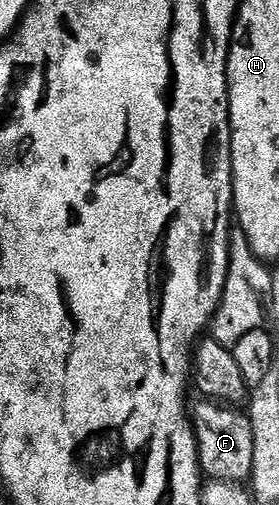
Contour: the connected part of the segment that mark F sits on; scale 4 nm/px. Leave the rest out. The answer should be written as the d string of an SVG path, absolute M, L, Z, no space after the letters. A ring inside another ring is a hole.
M197 401L197 404L192 404L191 407L191 418L193 421L193 432L195 433L195 437L197 438L197 456L199 457L199 461L201 462L202 472L210 480L219 482L219 483L235 483L238 485L244 484L246 480L249 479L249 474L251 473L251 460L254 458L255 454L255 437L251 437L251 421L249 420L248 414L244 410L234 409L231 407L222 407L216 403L210 403L208 401Z

